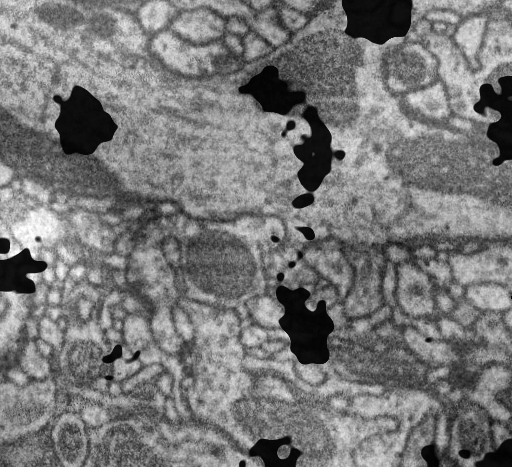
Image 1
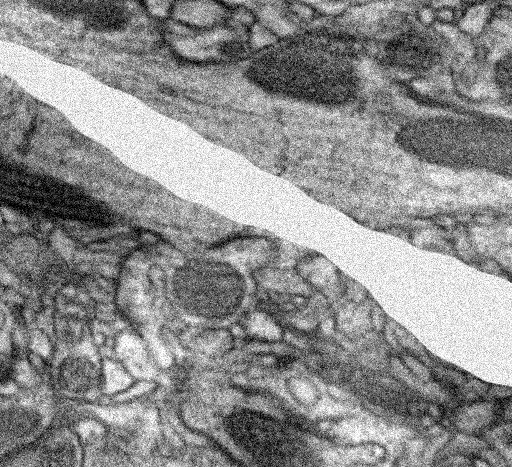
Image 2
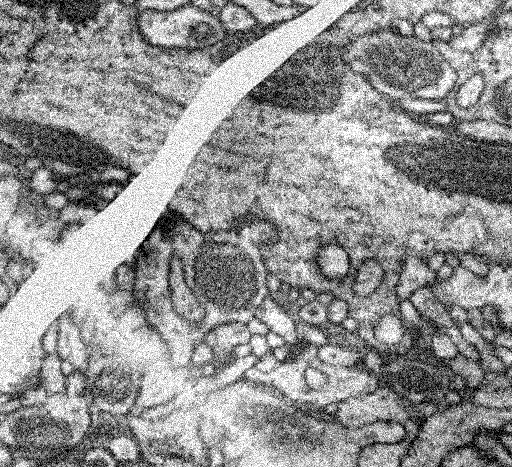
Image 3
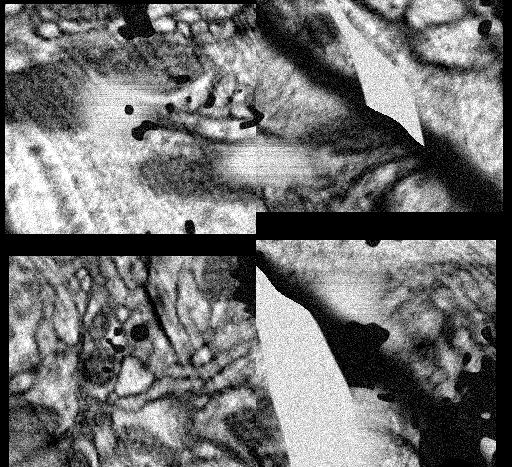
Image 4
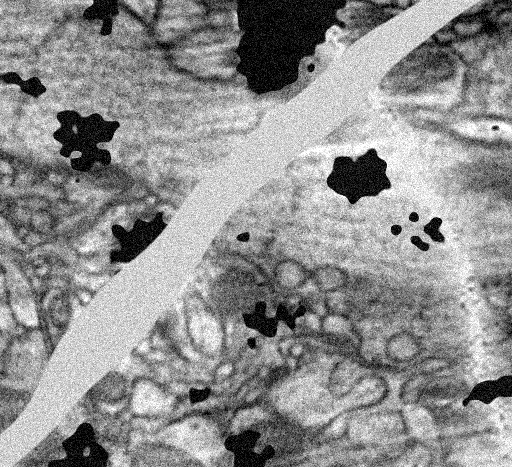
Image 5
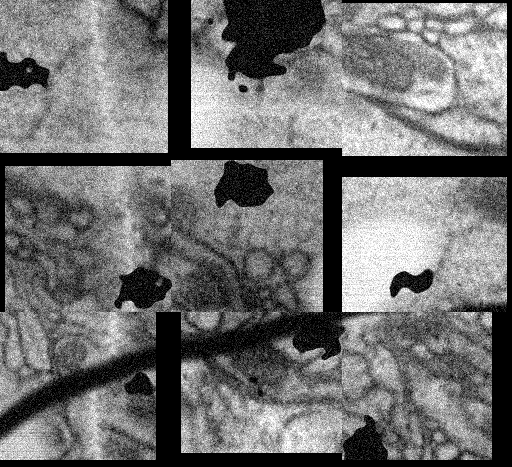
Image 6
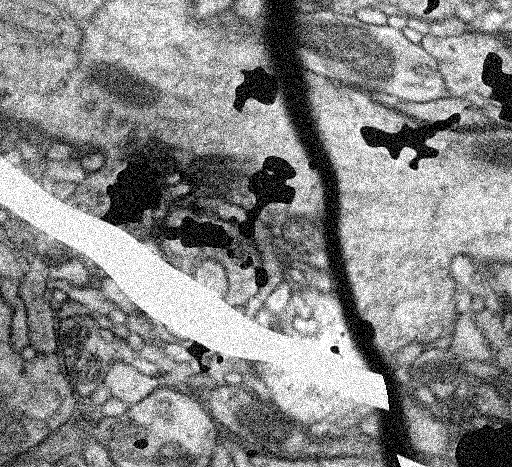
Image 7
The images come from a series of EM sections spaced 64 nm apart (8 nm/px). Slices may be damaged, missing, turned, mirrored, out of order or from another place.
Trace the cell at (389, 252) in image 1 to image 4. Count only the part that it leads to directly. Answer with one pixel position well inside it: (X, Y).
(392, 303)

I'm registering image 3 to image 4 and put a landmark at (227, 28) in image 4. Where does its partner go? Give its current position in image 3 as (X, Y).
(474, 31)

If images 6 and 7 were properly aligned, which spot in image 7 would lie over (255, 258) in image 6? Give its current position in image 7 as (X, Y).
(294, 224)

